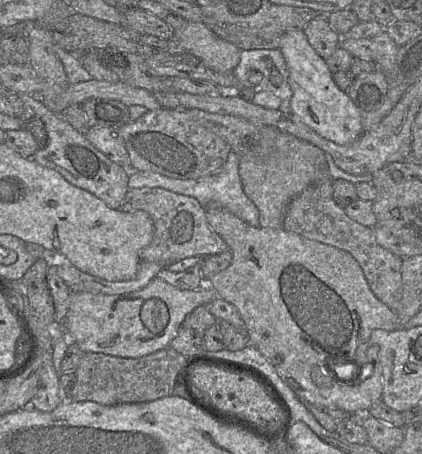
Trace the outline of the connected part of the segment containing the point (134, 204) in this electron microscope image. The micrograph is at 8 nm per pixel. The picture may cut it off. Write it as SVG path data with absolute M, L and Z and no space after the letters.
M159 187L129 189L120 209L124 212L143 210L152 218L153 239L140 251L141 261L168 266L187 257L203 258L229 249L223 238L209 226L206 209L193 197Z

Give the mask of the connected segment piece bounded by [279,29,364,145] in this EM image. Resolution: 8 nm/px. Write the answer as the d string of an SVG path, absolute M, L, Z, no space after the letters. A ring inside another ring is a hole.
M303 29L285 32L279 49L289 72L288 82L292 91L291 113L318 134L337 144L345 145L358 139L364 132L361 110L347 92L336 85L325 59L310 45Z

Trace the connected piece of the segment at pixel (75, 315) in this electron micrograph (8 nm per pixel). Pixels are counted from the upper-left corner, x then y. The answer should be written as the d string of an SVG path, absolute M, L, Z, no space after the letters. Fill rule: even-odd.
M158 277L137 291L121 295L71 292L70 306L63 322L63 332L83 352L139 358L169 347L186 316L198 306L209 304L216 297L218 297L216 292L207 284L195 290L181 290Z

